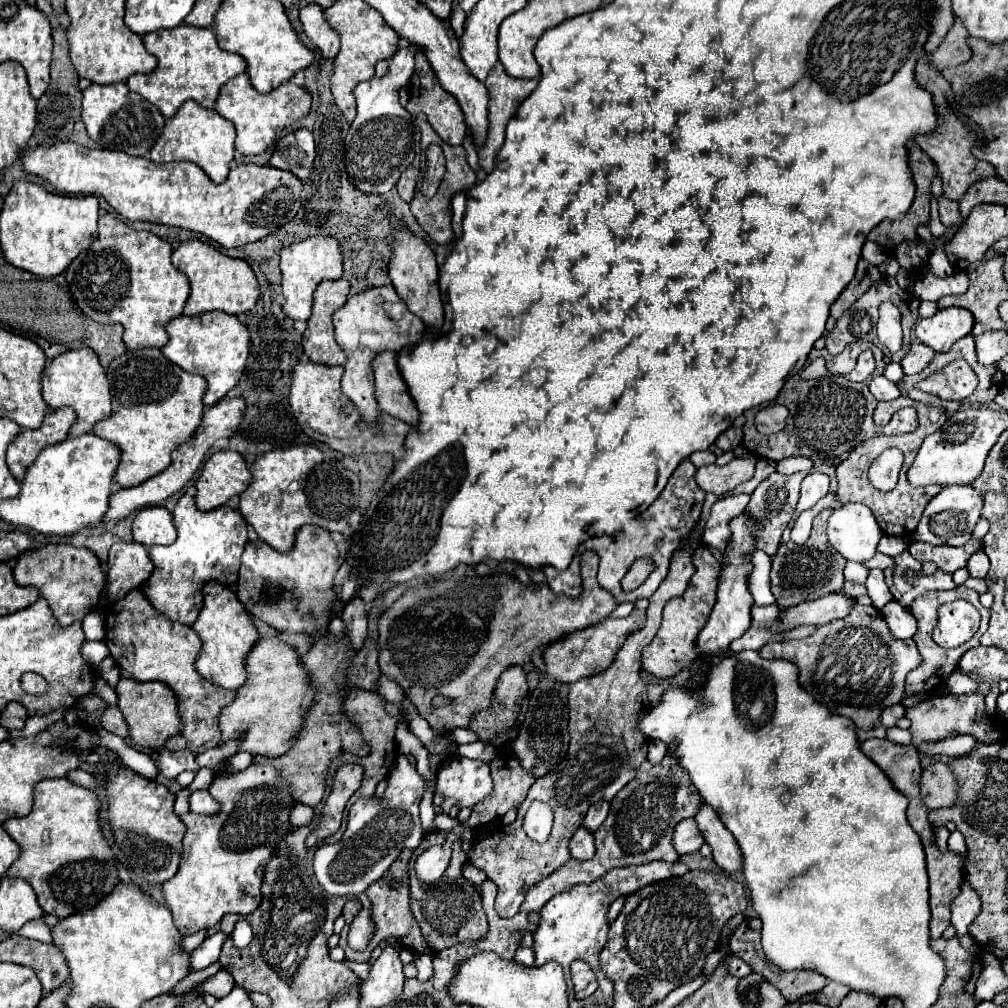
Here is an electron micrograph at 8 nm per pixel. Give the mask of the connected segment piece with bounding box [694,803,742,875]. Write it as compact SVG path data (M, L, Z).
M702 803L694 821L700 833L704 835L706 843L710 845L712 857L718 863L718 867L730 875L742 871L742 853L738 849L738 843L734 835L724 827L718 813L710 805Z

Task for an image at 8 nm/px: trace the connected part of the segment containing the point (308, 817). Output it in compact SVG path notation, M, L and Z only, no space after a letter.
M294 803L294 807L292 807L292 815L290 815L288 823L294 825L294 827L300 827L300 825L308 825L308 823L312 823L312 807L306 807L306 805L300 805L300 803Z

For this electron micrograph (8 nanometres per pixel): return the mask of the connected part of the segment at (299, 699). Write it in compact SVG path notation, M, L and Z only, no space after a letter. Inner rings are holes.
M278 635L260 637L246 661L246 683L236 691L236 697L230 705L220 711L218 725L222 745L228 737L236 737L236 733L244 733L244 741L240 741L240 751L248 751L252 755L268 755L278 757L286 753L300 731L300 721L304 721L304 711L312 705L314 689L308 681L306 669L300 665L300 657L296 649L288 647Z

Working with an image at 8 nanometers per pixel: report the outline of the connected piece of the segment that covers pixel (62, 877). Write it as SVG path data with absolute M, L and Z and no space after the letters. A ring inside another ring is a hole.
M66 777L38 781L30 813L8 819L2 829L20 845L20 857L6 875L28 881L48 915L62 919L94 907L118 881L116 855L98 823L98 799L90 789L70 783Z

